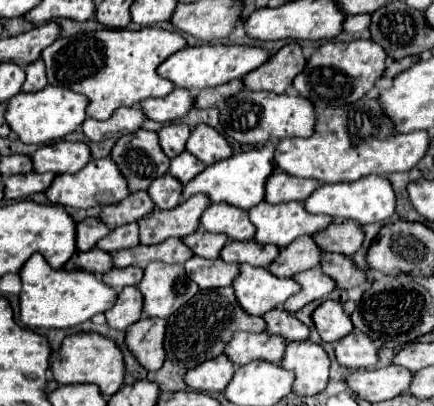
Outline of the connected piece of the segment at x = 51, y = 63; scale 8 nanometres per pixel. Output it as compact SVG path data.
M140 28L140 30L98 30L98 32L86 32L76 34L70 38L58 38L54 44L50 44L42 52L42 60L46 64L46 76L48 84L52 86L64 86L78 94L84 94L88 98L86 116L94 120L106 120L112 116L112 112L120 106L134 106L144 98L162 98L166 96L174 84L166 78L160 78L156 74L158 64L162 64L170 54L184 48L186 42L180 34L168 32L162 28Z

